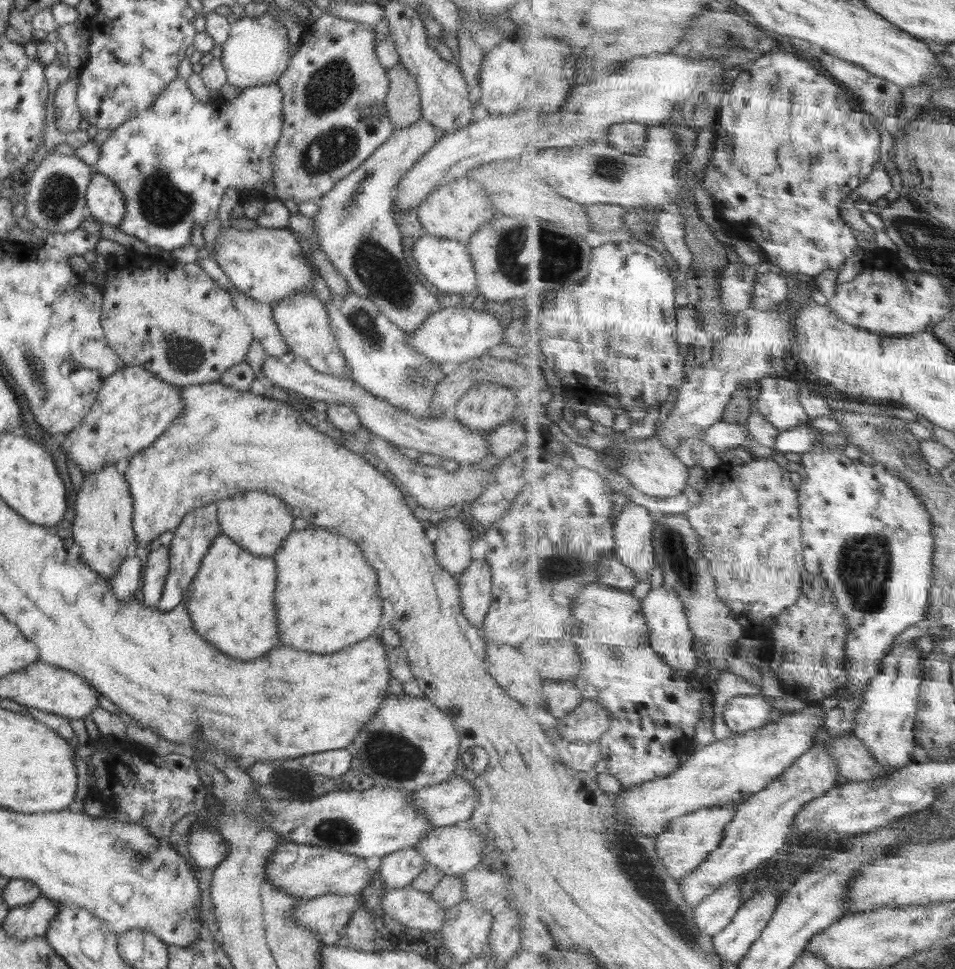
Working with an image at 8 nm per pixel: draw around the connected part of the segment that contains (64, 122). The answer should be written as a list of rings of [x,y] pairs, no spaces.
[[[71,79],[58,86],[54,94],[54,116],[59,131],[69,133],[78,129],[82,115],[77,105],[78,80]]]

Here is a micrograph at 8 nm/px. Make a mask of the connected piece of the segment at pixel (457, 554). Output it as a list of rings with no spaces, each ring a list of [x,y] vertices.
[[[441,517],[438,537],[433,542],[438,565],[458,578],[472,564],[472,534],[462,517]]]

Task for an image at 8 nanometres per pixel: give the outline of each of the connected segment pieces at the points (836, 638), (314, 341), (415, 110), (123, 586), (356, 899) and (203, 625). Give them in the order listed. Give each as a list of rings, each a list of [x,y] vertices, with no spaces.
[[[807,577],[801,600],[786,609],[777,621],[771,625],[776,652],[772,655],[770,667],[788,698],[795,703],[803,698],[805,702],[814,704],[826,700],[834,692],[841,692],[849,684],[849,618],[846,611],[841,609],[837,594],[825,579],[812,580]]]
[[[300,294],[271,305],[273,319],[279,328],[290,352],[297,354],[311,367],[322,374],[351,377],[345,358],[338,346],[337,338],[330,328],[330,319],[325,304],[315,295]]]
[[[402,63],[387,70],[389,90],[385,107],[389,121],[398,128],[412,126],[423,118],[418,84]]]
[[[138,556],[127,557],[118,567],[118,572],[114,575],[110,585],[116,598],[121,602],[128,602],[134,598],[143,578],[144,568]]]
[[[323,894],[321,897],[305,899],[298,903],[291,914],[297,924],[319,934],[330,931],[344,932],[353,912],[364,906],[361,894]]]
[[[219,535],[210,543],[208,553],[194,575],[183,596],[187,612],[194,622],[194,629],[202,639],[218,647],[224,654],[243,661],[263,657],[270,648],[280,645],[276,614],[274,614],[274,590],[276,590],[277,569],[272,557],[260,557],[241,549],[230,537]]]

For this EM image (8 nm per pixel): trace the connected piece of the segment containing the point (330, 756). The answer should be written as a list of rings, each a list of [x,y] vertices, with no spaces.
[[[346,749],[327,750],[324,752],[306,754],[302,757],[302,768],[322,776],[338,778],[346,774],[352,762],[352,752]]]

